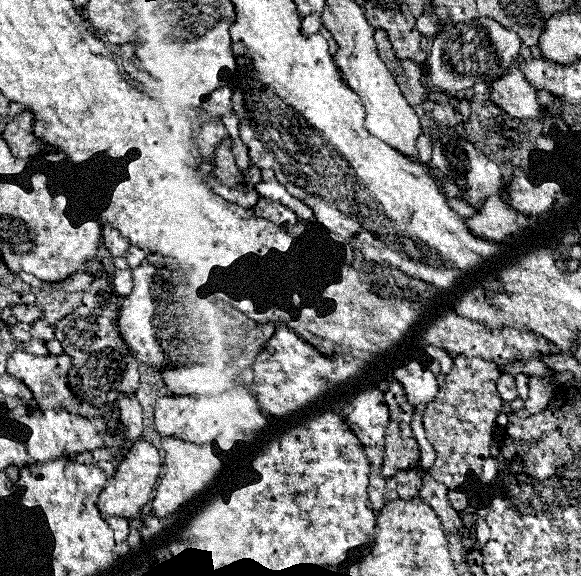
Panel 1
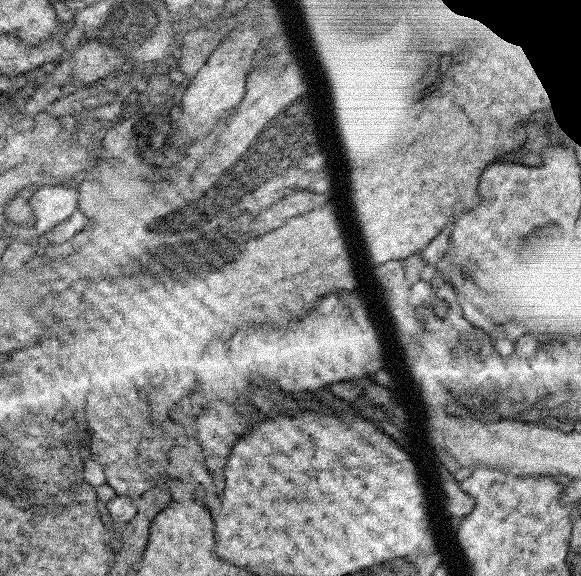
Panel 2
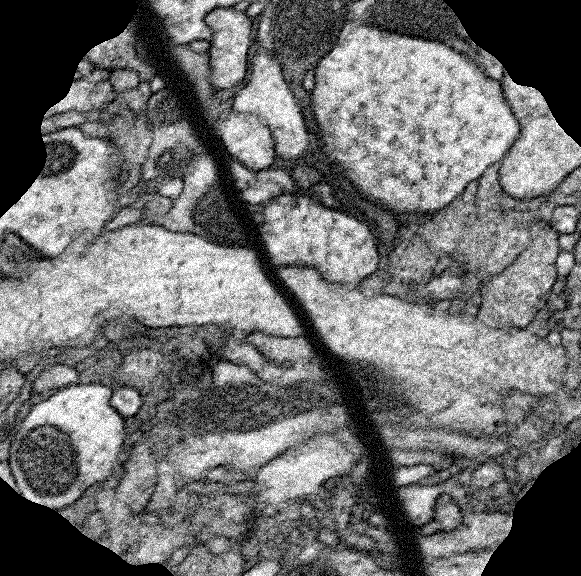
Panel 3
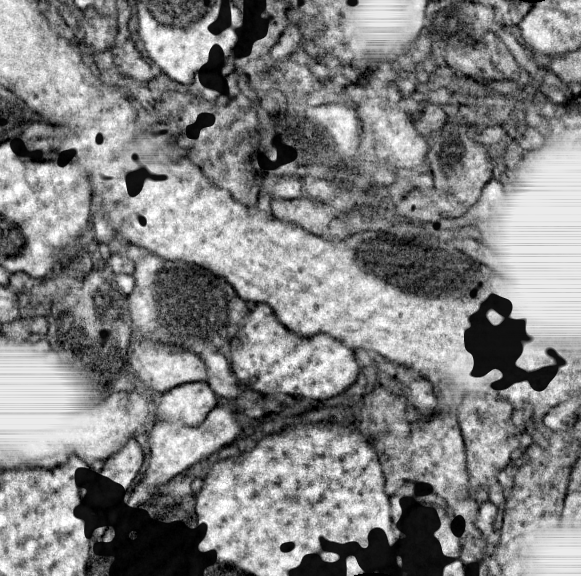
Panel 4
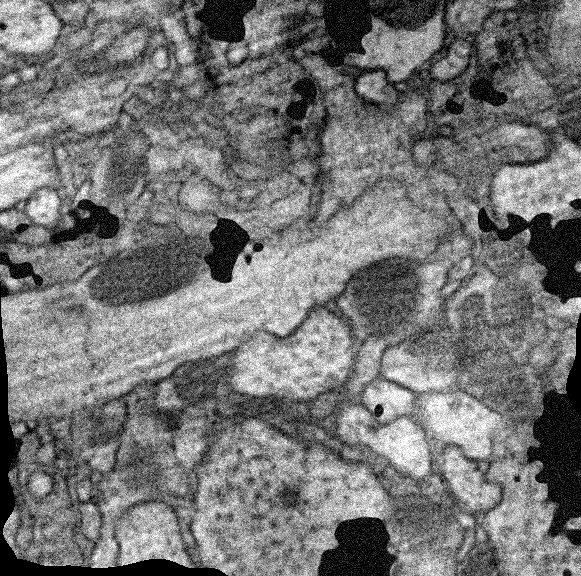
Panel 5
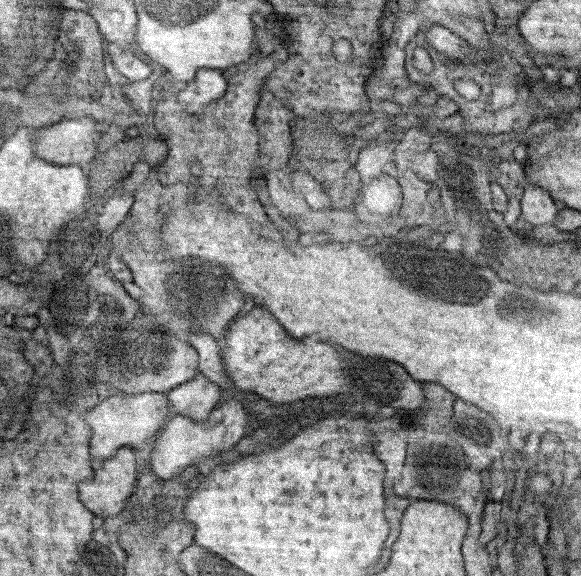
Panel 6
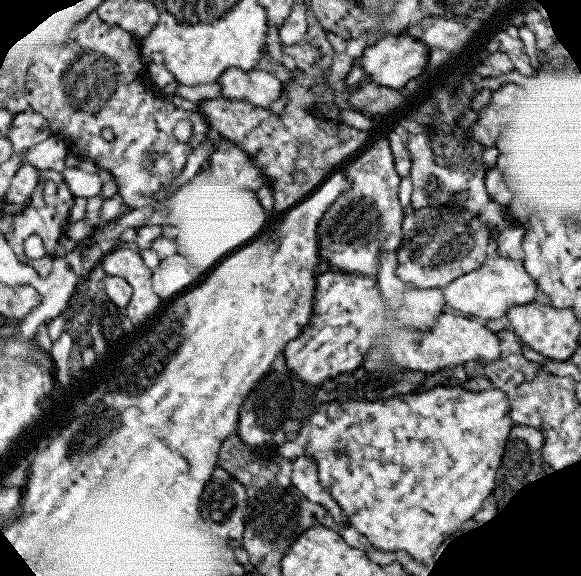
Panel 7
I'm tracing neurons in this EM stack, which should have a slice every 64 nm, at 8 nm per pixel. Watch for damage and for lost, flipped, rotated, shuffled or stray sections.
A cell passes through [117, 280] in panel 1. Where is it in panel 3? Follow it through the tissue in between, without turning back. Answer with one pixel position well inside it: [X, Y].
[173, 187]

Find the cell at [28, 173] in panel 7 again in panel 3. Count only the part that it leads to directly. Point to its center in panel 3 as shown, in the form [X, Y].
[355, 567]

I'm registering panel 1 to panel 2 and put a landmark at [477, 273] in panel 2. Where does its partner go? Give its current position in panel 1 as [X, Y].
[71, 262]

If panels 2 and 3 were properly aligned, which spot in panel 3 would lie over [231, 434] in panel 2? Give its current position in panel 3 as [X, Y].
[434, 221]

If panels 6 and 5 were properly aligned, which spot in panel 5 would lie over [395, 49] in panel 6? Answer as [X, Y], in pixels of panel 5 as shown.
[185, 49]

